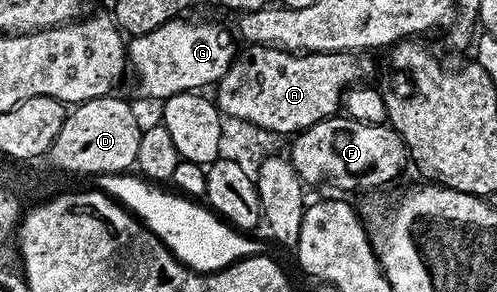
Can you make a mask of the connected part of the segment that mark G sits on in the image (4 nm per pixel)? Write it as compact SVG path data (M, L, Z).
M173 19L147 34L130 37L127 59L130 71L139 79L139 92L162 102L173 94L203 90L206 84L218 85L235 61L236 37L219 24L202 24L199 20Z

